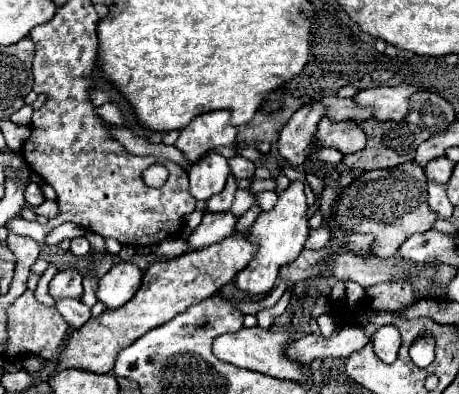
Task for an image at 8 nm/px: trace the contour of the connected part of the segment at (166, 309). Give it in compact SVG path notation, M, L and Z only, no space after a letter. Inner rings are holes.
M232 231L216 245L208 245L198 251L188 251L180 257L152 263L142 277L142 285L136 295L122 307L104 311L100 317L88 319L82 329L74 331L60 355L60 369L86 369L92 373L108 373L114 367L116 355L128 347L134 339L142 337L150 329L174 319L184 309L212 297L226 283L230 283L254 257L258 245L248 241L248 233Z

